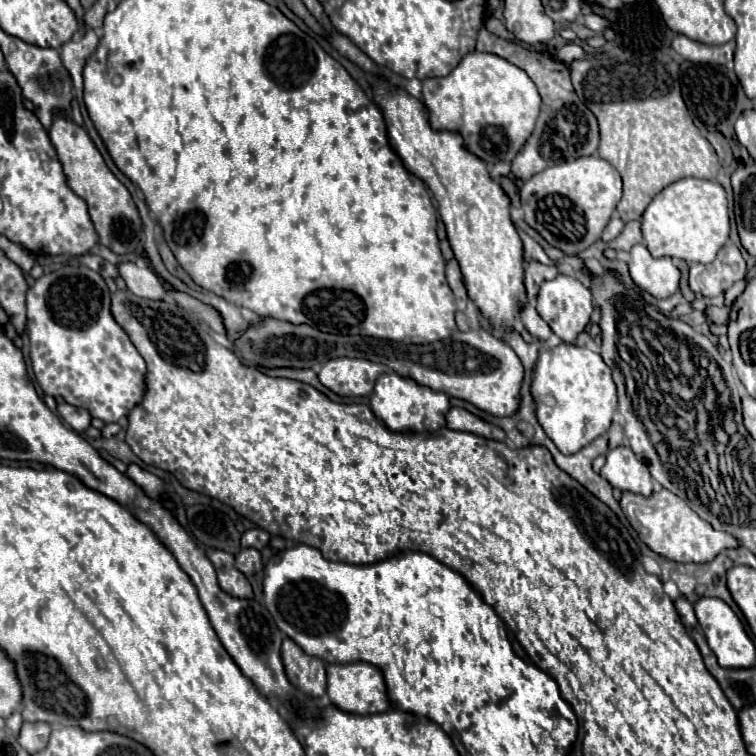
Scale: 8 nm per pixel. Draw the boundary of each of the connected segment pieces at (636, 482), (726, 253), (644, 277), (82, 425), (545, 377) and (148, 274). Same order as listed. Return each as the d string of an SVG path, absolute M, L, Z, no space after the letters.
M620 445L606 453L606 465L600 475L616 489L650 497L654 493L654 479L648 461L640 459L628 445Z
M726 243L712 263L690 265L688 281L690 289L696 295L718 297L736 281L744 279L744 275L746 275L746 261L742 259L742 253L738 251L736 245Z
M638 243L630 249L628 261L632 281L646 293L656 299L666 299L678 291L680 271L670 257L654 259L644 243Z
M58 401L58 415L78 433L90 425L90 413L86 413L86 409L74 407L66 401Z
M570 343L540 351L530 393L536 401L536 417L542 429L564 455L578 453L584 445L606 433L616 411L616 385L610 367L598 353Z
M122 263L118 269L134 295L150 301L162 301L166 297L166 289L152 269L138 263Z

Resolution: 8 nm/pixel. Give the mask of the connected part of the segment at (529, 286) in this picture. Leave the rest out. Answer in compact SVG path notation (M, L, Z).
M530 261L526 265L526 273L524 273L524 287L526 287L528 299L534 301L540 291L540 285L548 279L554 279L556 275L558 275L558 269L554 265L542 265L538 261Z

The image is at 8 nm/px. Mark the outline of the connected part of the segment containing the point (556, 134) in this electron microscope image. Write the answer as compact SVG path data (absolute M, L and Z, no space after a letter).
M480 29L480 33L478 33L476 51L494 53L494 55L510 61L512 65L520 67L522 71L526 71L526 75L534 81L534 85L538 87L538 91L542 95L542 111L536 121L536 129L532 131L530 139L524 143L522 151L512 161L512 173L516 179L528 181L532 175L544 171L546 167L556 165L556 161L570 161L576 157L596 153L596 149L598 149L596 117L574 93L574 87L570 83L570 71L562 61L554 59L546 51L534 51L534 49L528 49L514 41L500 39L500 37L488 33L486 29Z

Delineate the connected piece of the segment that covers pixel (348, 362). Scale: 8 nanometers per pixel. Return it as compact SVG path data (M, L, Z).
M338 357L324 363L318 379L340 397L366 397L372 393L376 377L386 371L386 365L372 363L368 359Z

